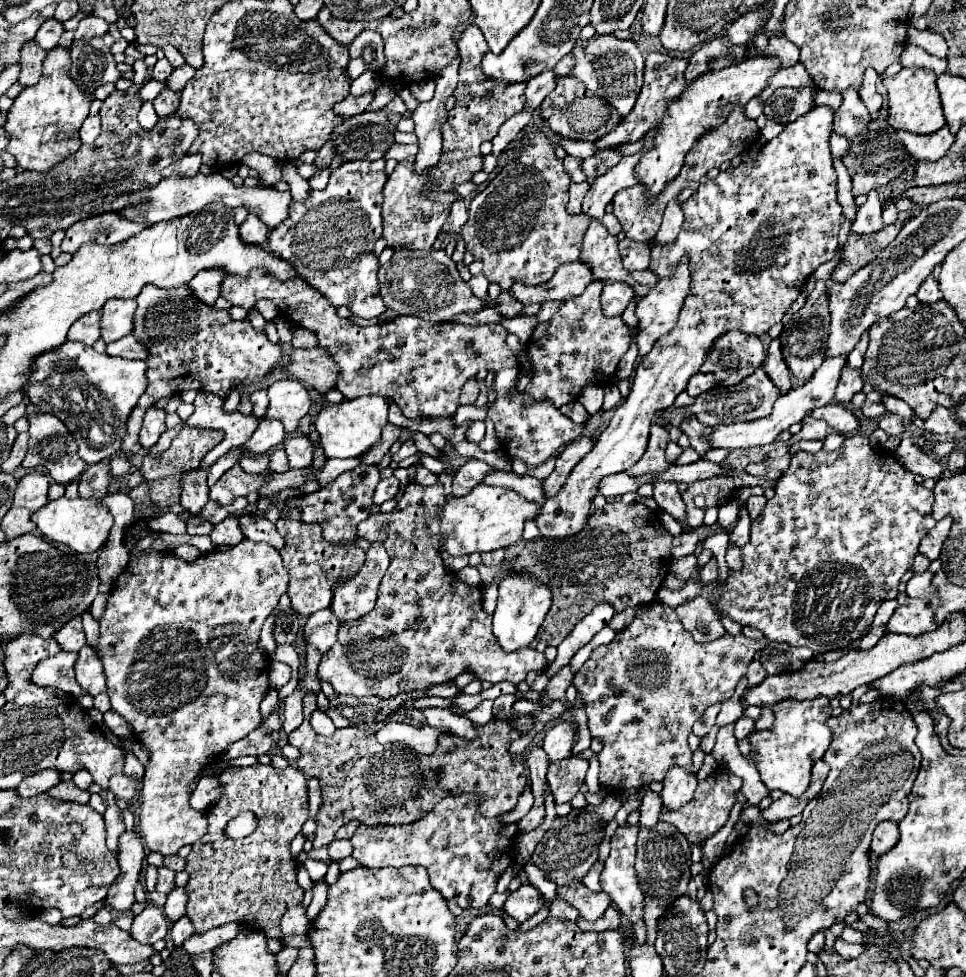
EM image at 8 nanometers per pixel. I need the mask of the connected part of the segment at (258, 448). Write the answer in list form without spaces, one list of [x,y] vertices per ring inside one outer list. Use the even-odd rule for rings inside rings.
[[[262,418],[258,422],[256,432],[246,442],[246,448],[252,454],[262,454],[262,452],[268,452],[268,450],[272,450],[276,446],[282,446],[284,442],[286,442],[286,432],[284,432],[282,424],[278,424],[278,420]]]

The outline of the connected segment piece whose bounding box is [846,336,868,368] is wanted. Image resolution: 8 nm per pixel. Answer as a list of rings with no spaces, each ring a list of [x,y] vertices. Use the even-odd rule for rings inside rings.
[[[862,336],[862,340],[858,340],[854,352],[850,352],[850,356],[848,356],[848,362],[846,362],[846,364],[848,364],[850,368],[860,368],[860,366],[862,366],[866,346],[868,346],[868,336]]]

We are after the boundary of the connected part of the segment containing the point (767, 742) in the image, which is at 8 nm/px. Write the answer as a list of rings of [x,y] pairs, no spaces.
[[[818,696],[814,700],[780,700],[778,704],[772,706],[772,710],[774,710],[774,716],[776,716],[772,728],[750,734],[750,744],[758,752],[758,758],[756,760],[758,760],[760,780],[764,782],[764,786],[768,790],[774,790],[776,788],[776,790],[782,790],[782,792],[786,792],[790,796],[800,798],[806,792],[808,784],[810,784],[812,764],[824,756],[824,752],[826,752],[826,748],[830,746],[830,740],[832,740],[832,730],[826,724],[826,720],[832,714],[830,698]]]

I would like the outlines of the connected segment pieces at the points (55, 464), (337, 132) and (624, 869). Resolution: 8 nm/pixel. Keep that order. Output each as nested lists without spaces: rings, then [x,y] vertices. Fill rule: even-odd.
[[[30,414],[28,422],[30,422],[30,428],[28,428],[30,442],[28,442],[28,454],[22,462],[22,466],[26,470],[42,470],[42,472],[50,474],[50,478],[54,482],[60,482],[60,484],[68,484],[68,482],[76,480],[84,472],[86,462],[80,460],[76,442],[72,440],[68,428],[52,414]]]
[[[380,110],[344,118],[344,122],[330,134],[330,140],[342,162],[380,160],[394,144],[392,134],[394,124],[390,122],[388,112]]]
[[[618,826],[616,834],[610,840],[610,856],[604,862],[604,870],[600,874],[600,886],[602,890],[612,898],[612,902],[618,906],[620,912],[624,912],[630,922],[634,924],[634,938],[644,940],[646,938],[646,928],[642,922],[642,890],[636,882],[634,876],[634,854],[636,854],[636,836],[638,836],[638,826]]]

